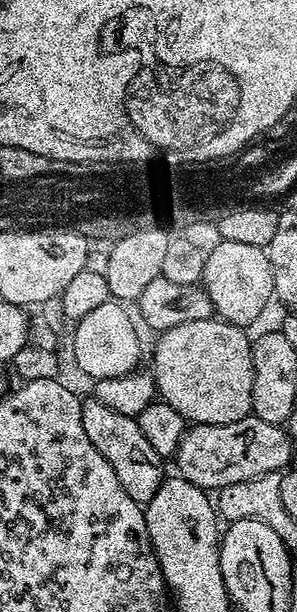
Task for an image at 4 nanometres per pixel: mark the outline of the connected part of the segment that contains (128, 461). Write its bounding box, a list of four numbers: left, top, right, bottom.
[81,398,166,506]

